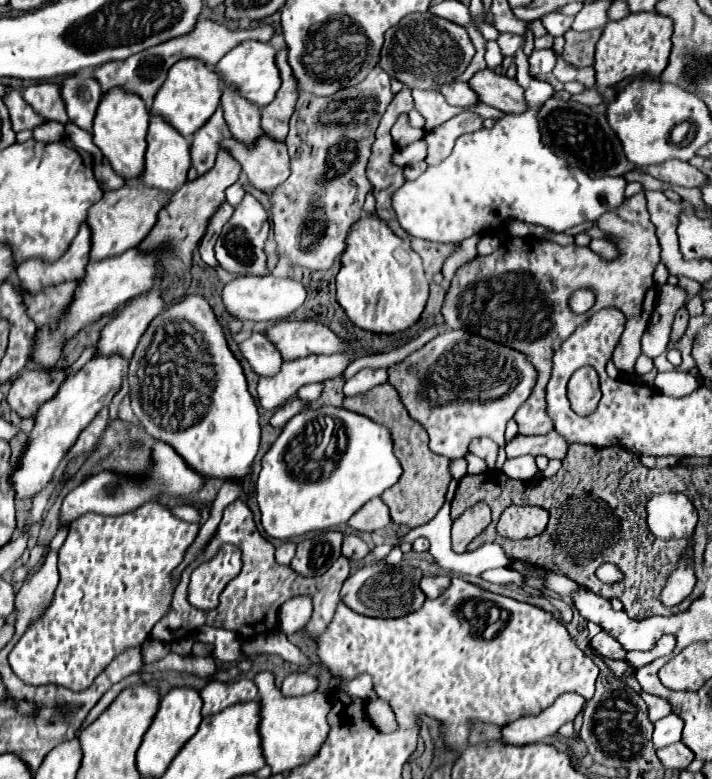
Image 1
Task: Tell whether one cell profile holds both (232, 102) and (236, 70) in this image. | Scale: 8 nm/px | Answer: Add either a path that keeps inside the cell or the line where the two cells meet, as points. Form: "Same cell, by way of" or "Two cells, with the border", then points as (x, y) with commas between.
Two cells, with the border (223, 82), (232, 83), (240, 91), (240, 95), (244, 96), (244, 99), (250, 100), (256, 104), (256, 107), (262, 109)

